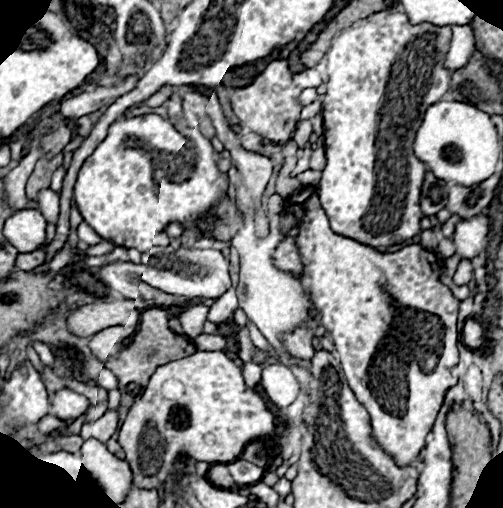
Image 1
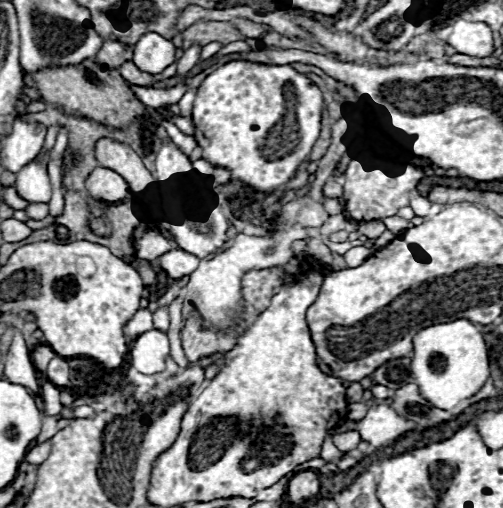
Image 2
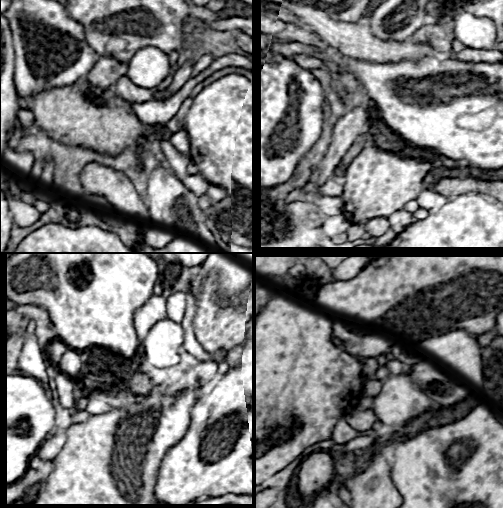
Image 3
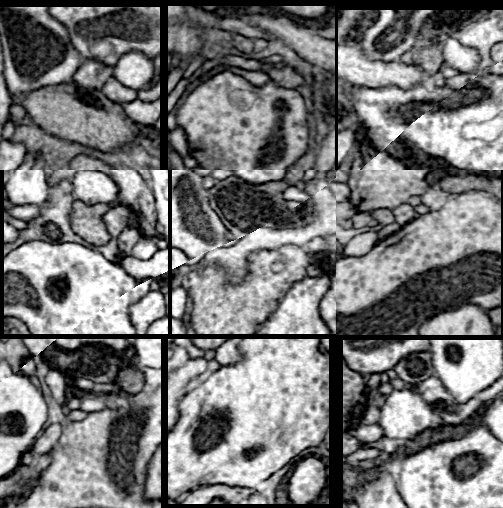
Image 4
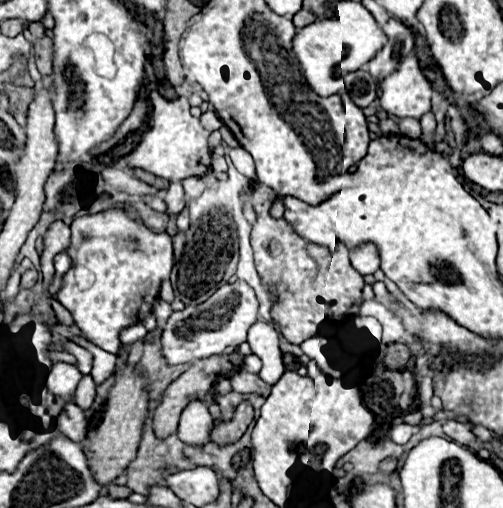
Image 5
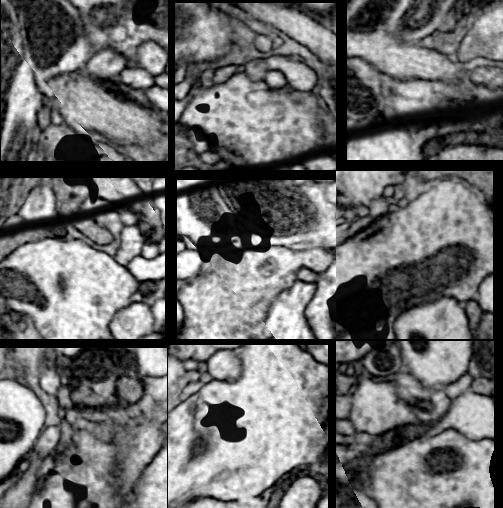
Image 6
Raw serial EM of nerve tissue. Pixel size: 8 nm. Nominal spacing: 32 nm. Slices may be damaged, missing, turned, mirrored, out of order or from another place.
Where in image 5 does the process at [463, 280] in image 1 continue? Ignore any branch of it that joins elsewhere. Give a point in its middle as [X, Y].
[429, 124]

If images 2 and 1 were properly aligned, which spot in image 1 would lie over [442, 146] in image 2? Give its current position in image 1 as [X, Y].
[273, 26]

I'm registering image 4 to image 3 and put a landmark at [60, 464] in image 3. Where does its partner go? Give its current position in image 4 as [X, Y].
[52, 460]

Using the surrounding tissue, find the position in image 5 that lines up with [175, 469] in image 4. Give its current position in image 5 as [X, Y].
[486, 304]

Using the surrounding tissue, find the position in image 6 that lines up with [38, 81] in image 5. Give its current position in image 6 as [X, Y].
[464, 66]

